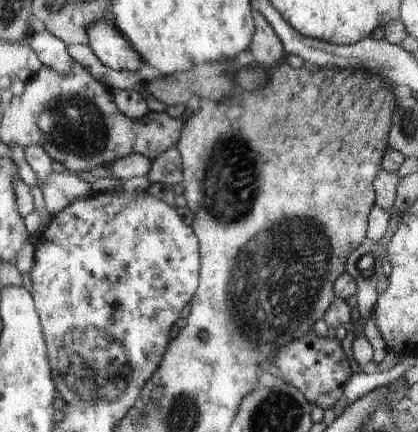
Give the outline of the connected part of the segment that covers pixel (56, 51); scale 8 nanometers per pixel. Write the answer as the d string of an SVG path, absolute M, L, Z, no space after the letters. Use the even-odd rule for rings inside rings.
M32 30L25 43L30 45L44 66L54 68L60 75L66 75L74 63L68 53L67 44L54 37L48 30Z

